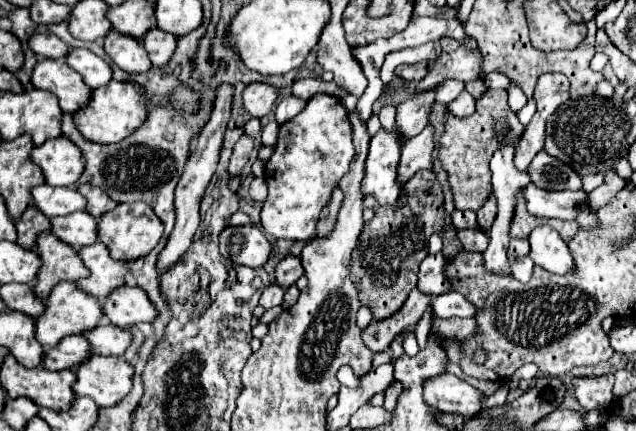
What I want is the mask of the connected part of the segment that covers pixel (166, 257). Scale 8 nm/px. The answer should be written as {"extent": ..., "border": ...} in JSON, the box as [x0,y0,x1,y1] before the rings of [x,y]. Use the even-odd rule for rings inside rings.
{"extent":[157,84,233,274],"border":[[[221,84],[217,88],[217,98],[215,98],[215,108],[211,112],[211,118],[209,122],[205,124],[205,128],[201,130],[199,138],[197,138],[197,144],[195,144],[195,150],[191,152],[189,156],[189,162],[185,166],[185,174],[181,176],[181,182],[177,184],[175,188],[175,208],[177,208],[177,222],[175,222],[175,228],[167,240],[167,246],[163,248],[163,252],[159,254],[159,262],[157,262],[157,270],[159,274],[163,274],[169,266],[173,266],[173,262],[179,260],[179,256],[189,248],[191,244],[191,238],[199,226],[199,220],[201,220],[201,214],[199,214],[199,206],[201,206],[201,198],[205,196],[205,190],[211,182],[211,178],[215,176],[215,168],[217,168],[217,162],[219,162],[219,154],[221,154],[221,144],[223,144],[223,136],[225,136],[225,130],[227,130],[227,122],[231,118],[231,106],[233,106],[233,86],[229,84]]]}

